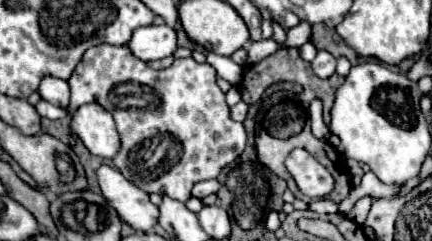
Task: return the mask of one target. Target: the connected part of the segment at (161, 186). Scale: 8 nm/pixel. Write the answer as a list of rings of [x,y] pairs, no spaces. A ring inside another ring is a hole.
[[[97,45],[95,49],[89,49],[83,55],[81,63],[77,65],[75,73],[69,79],[69,87],[71,87],[69,111],[75,111],[85,103],[99,103],[115,117],[121,135],[121,151],[113,159],[113,165],[131,183],[135,183],[139,189],[147,193],[169,195],[171,199],[185,203],[191,197],[191,189],[195,183],[217,179],[221,169],[233,159],[237,159],[245,149],[247,141],[245,127],[243,123],[231,119],[225,93],[217,85],[217,71],[209,63],[197,63],[193,57],[175,59],[171,67],[155,71],[145,61],[139,61],[125,45],[123,47]],[[167,137],[171,137],[181,147],[177,147],[177,151],[173,149],[169,151],[169,145],[165,143]]]

